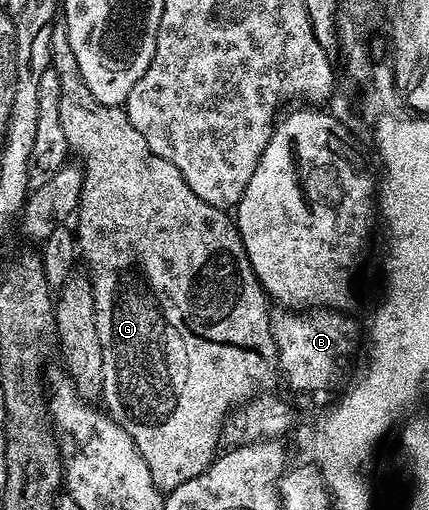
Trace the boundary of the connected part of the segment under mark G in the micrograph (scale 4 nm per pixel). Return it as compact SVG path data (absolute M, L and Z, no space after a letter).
M58 20L53 24L51 32L51 68L59 76L59 121L63 124L63 132L69 141L69 149L74 155L85 161L83 163L82 194L78 200L75 215L75 237L83 262L86 262L87 273L93 280L95 292L95 326L99 328L99 344L103 344L103 388L101 398L104 409L126 430L139 448L143 460L147 460L147 468L151 472L151 480L162 492L179 488L179 484L187 484L195 476L203 473L218 457L217 445L221 442L221 429L227 426L227 419L242 404L256 398L273 381L278 381L277 345L271 329L271 299L261 287L261 281L249 263L247 252L243 248L241 234L237 231L236 221L218 206L207 204L207 200L199 200L195 192L191 192L191 184L183 180L179 168L171 164L171 160L163 160L143 140L139 128L131 124L129 113L120 106L99 104L95 96L91 96L91 88L83 80L83 72L79 72L79 60L75 60L75 52L71 49L71 40L67 36L67 24Z

